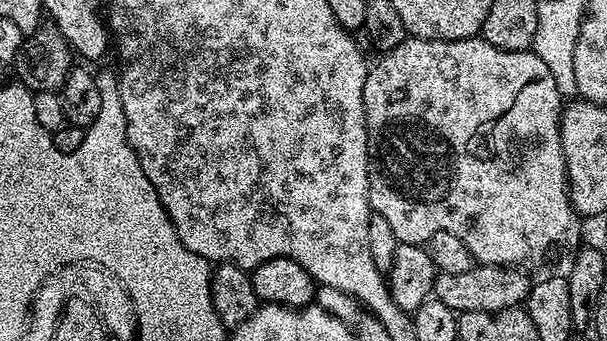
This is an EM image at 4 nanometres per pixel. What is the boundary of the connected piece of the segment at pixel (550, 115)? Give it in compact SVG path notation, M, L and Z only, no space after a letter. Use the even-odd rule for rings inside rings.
M480 35L468 37L467 39L459 39L458 41L432 41L431 39L406 36L405 41L399 43L399 47L395 47L390 53L380 54L376 59L378 61L374 65L372 62L368 66L365 74L365 82L363 83L365 134L369 140L369 207L372 212L383 215L383 219L387 219L387 224L391 227L391 231L395 231L400 244L424 246L431 239L431 235L435 235L435 231L451 231L451 235L459 235L459 239L463 239L463 243L467 243L467 251L471 251L474 262L482 265L530 267L529 265L539 264L556 245L565 245L568 241L573 241L580 235L580 223L582 224L582 222L579 220L579 214L574 211L573 204L569 201L569 186L565 176L565 156L563 155L563 147L561 146L561 110L563 108L563 98L559 87L555 87L555 75L551 75L547 63L543 63L543 59L539 59L537 53L532 51L503 51L499 47L487 43L484 37Z

